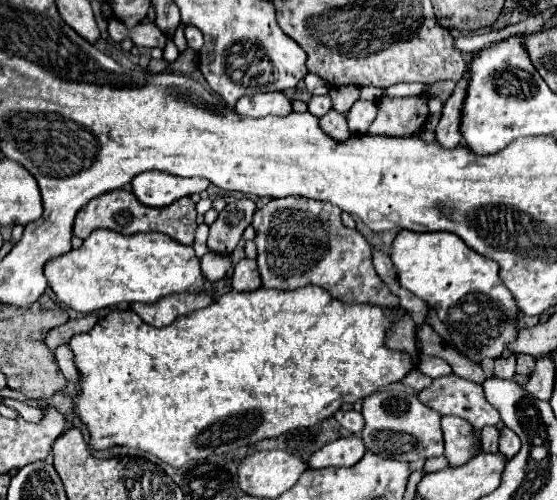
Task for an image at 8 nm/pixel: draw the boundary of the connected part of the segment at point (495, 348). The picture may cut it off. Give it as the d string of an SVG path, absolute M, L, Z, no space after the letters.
M402 230L392 244L392 262L400 286L428 302L446 330L454 348L470 362L498 360L510 342L518 338L520 310L500 278L500 266L470 250L462 238L450 232L414 234Z

